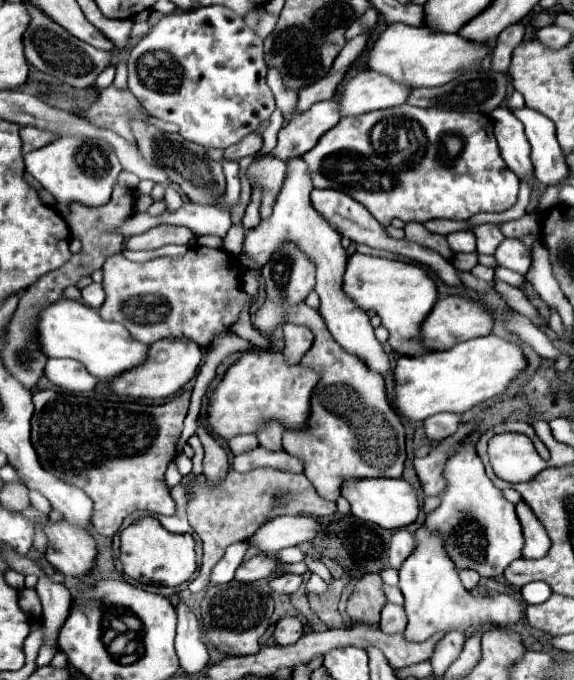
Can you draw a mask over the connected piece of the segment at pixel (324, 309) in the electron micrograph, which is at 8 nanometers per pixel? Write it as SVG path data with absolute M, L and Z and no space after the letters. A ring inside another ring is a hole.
M291 158L287 162L289 172L287 172L287 180L281 188L281 194L277 198L277 204L273 208L271 218L263 220L259 226L251 228L245 232L245 240L243 240L243 254L247 254L253 262L261 264L269 260L269 256L277 250L277 246L281 242L293 242L297 244L317 266L317 284L315 284L315 292L321 298L319 304L319 314L323 316L329 332L333 334L333 338L351 354L357 354L371 370L385 374L389 370L389 358L383 352L381 344L377 342L375 334L373 334L373 326L369 324L369 316L365 314L365 310L359 310L343 292L341 292L341 276L345 270L345 262L347 262L347 254L341 246L341 236L329 226L329 222L319 216L309 200L309 194L313 190L311 178L309 178L309 170L305 166L305 162L301 158Z

